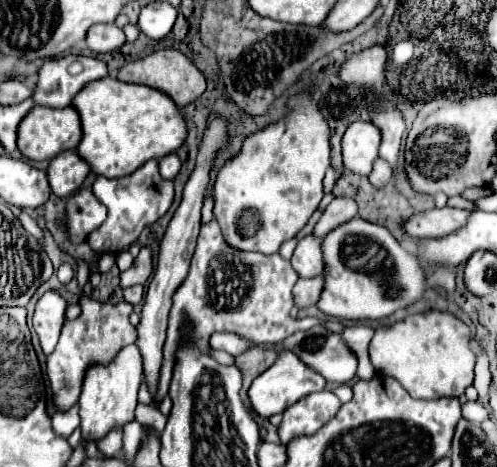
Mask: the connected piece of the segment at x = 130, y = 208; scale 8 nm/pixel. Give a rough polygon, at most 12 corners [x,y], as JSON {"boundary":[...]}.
{"boundary":[[159,161],[91,191],[107,219],[87,243],[117,255],[173,203]]}

